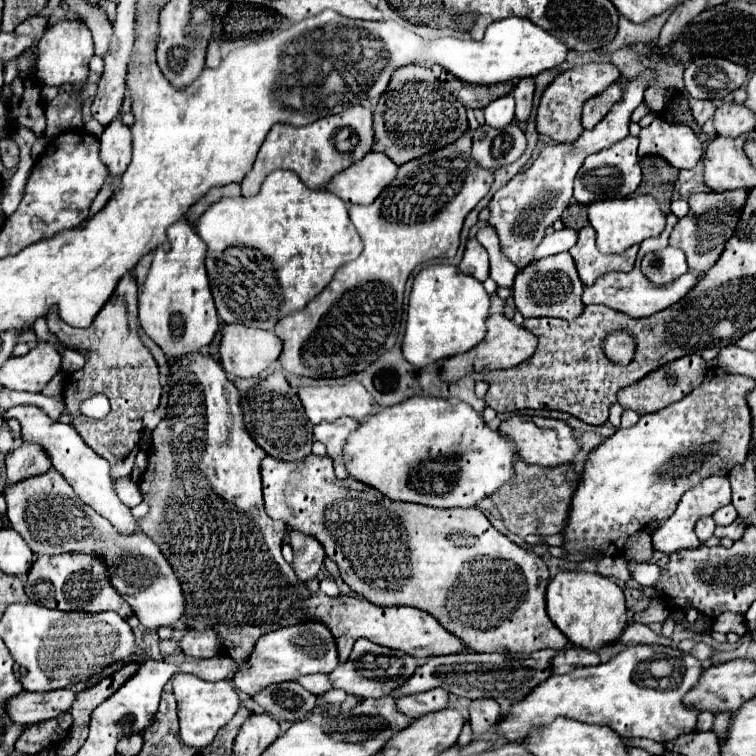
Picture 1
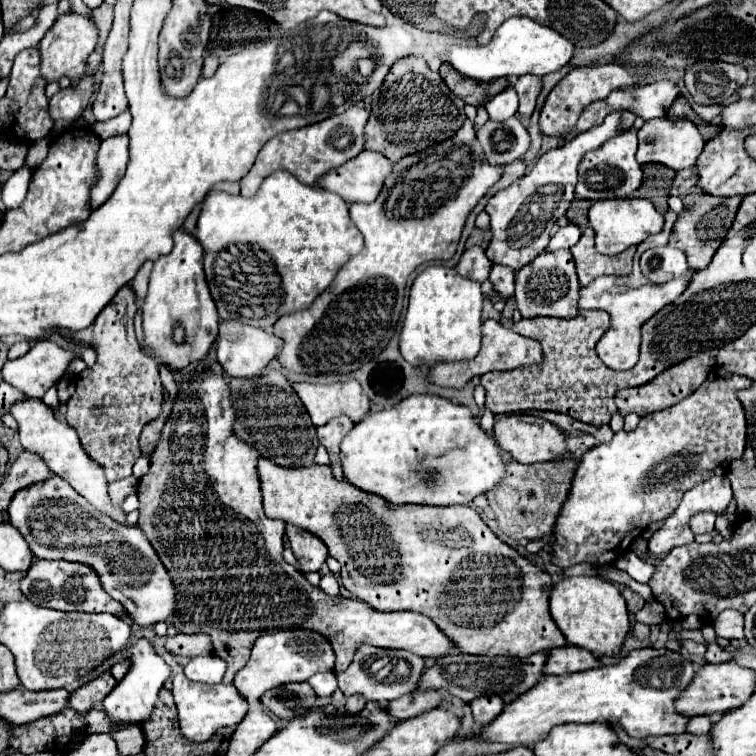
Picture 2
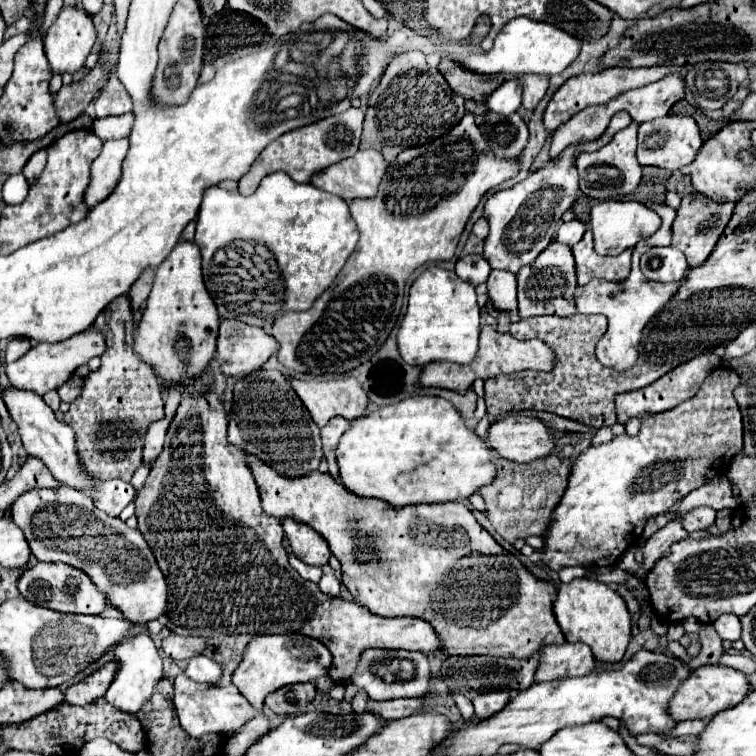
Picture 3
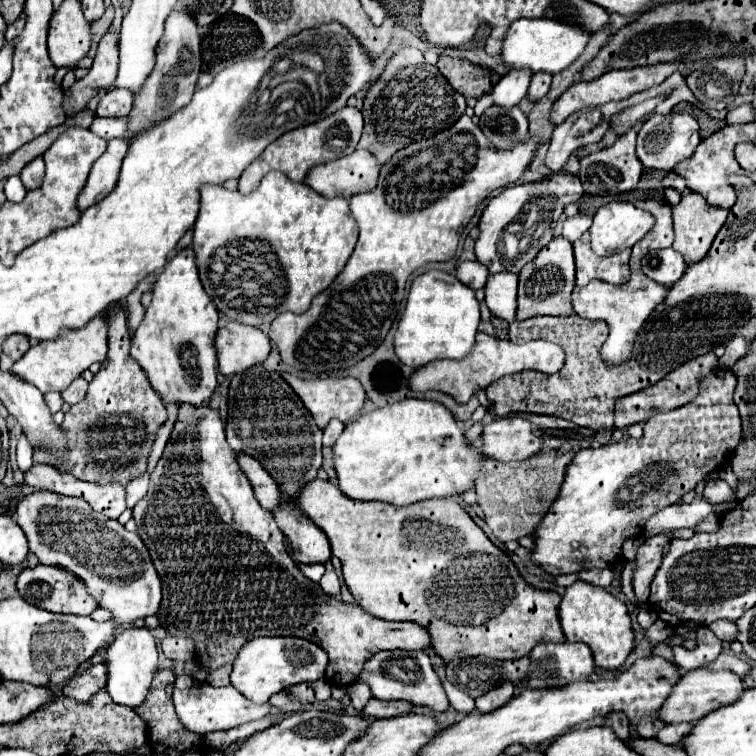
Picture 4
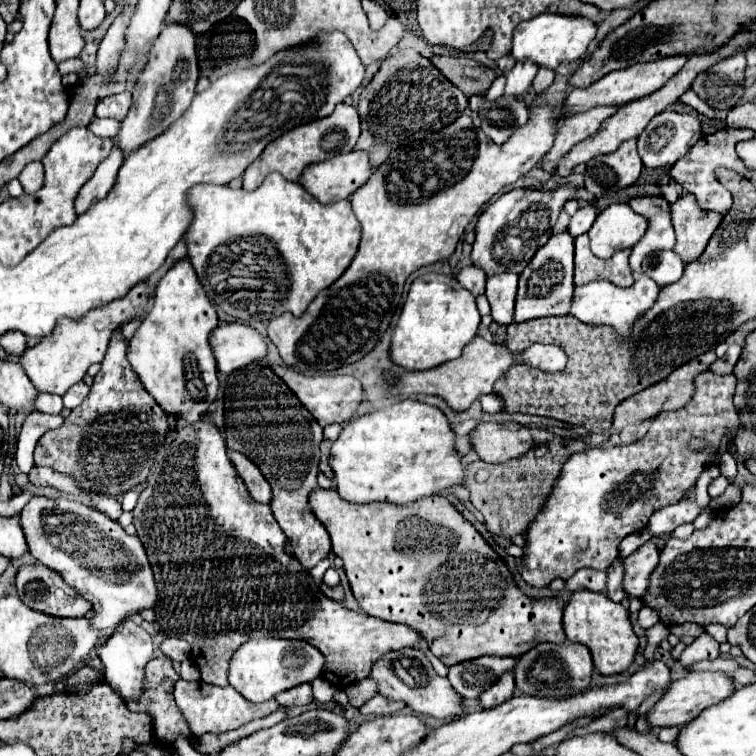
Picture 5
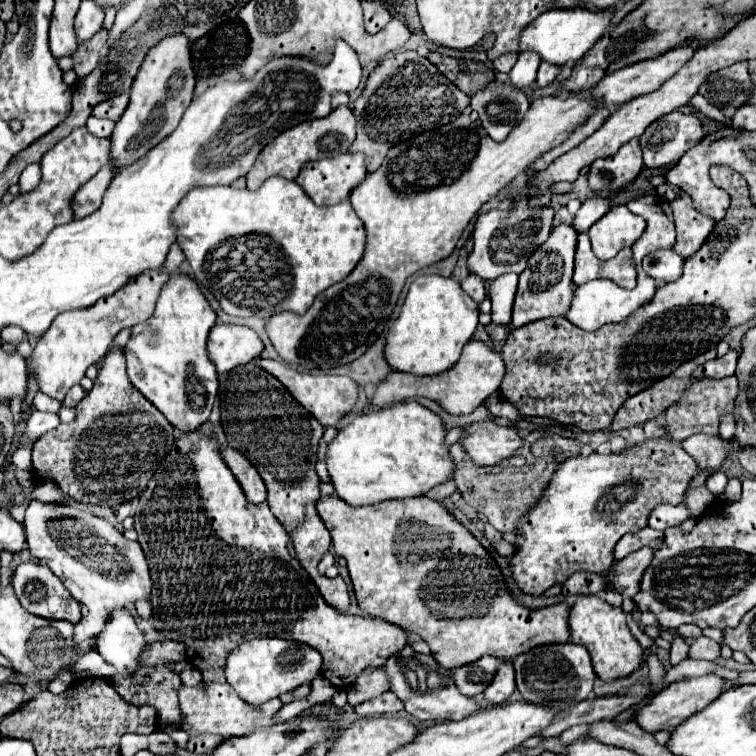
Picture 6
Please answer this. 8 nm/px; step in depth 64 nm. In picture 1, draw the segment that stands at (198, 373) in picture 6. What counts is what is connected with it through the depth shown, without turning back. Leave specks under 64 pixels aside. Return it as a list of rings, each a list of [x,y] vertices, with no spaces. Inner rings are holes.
[[[182,218],[180,222],[172,224],[168,228],[168,240],[170,240],[170,250],[164,252],[158,248],[154,252],[154,260],[148,272],[148,278],[144,282],[142,294],[138,298],[138,308],[140,308],[140,324],[144,332],[148,334],[150,340],[154,340],[170,360],[180,360],[192,352],[200,352],[204,346],[208,346],[218,332],[218,312],[214,308],[214,300],[210,294],[210,284],[206,278],[206,268],[204,268],[204,256],[206,256],[206,244],[200,240],[200,236],[192,230],[192,226]]]

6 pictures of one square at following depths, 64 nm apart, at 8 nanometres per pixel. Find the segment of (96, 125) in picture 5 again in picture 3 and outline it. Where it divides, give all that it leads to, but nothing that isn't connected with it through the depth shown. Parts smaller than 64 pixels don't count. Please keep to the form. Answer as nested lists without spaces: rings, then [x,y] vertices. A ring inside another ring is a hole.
[[[124,114],[124,116],[114,116],[114,118],[102,118],[102,120],[94,120],[92,132],[100,140],[126,138],[130,134],[130,130],[132,130],[132,122],[134,122],[134,114]]]

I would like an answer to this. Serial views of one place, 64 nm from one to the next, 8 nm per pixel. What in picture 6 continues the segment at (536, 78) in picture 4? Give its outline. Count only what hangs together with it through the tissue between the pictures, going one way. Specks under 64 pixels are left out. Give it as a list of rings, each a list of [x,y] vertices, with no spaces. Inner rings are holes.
[[[542,62],[540,64],[540,68],[538,68],[538,78],[536,78],[536,84],[538,86],[548,86],[550,82],[554,82],[556,78],[558,78],[558,74],[560,74],[560,66],[556,66],[556,64],[548,64],[548,62]]]

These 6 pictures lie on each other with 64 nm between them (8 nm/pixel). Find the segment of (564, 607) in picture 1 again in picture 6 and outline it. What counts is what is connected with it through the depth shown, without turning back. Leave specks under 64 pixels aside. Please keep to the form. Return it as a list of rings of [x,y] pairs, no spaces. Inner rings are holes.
[[[598,596],[578,598],[578,602],[570,610],[570,632],[572,632],[572,642],[588,648],[592,666],[598,678],[604,682],[630,676],[644,662],[644,650],[640,648],[638,640],[628,630],[626,614],[622,612],[622,608],[614,608]]]

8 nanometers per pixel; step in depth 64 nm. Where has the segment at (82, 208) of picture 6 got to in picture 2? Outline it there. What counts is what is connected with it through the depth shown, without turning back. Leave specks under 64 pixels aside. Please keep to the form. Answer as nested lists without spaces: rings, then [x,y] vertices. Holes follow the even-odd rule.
[[[114,136],[106,138],[100,144],[100,152],[96,158],[98,180],[90,190],[90,206],[102,206],[118,186],[120,178],[124,176],[128,164],[128,136]]]

